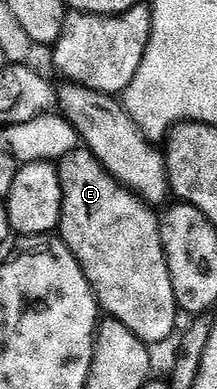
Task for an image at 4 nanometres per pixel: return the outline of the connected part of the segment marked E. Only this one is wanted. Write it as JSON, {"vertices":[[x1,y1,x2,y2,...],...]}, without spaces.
{"vertices":[[77,146,70,154,66,154,63,160,59,161,58,167,64,190,58,236,82,266,101,309,111,319,125,324,143,344,155,346,170,339,176,328,178,309,160,237,160,216,152,213,155,211,140,197,117,182,100,165,98,158,94,158,94,154,83,146]]}

